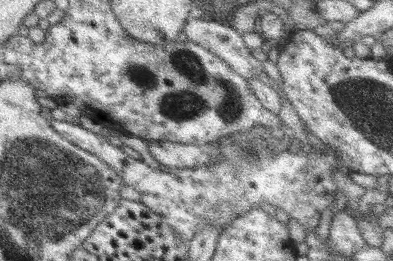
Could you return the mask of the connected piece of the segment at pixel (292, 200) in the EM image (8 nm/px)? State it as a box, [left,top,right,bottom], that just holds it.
[49,120,339,243]

